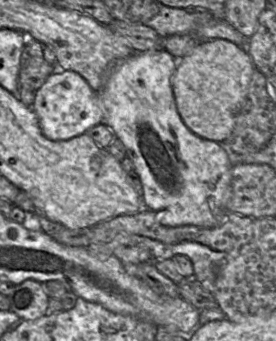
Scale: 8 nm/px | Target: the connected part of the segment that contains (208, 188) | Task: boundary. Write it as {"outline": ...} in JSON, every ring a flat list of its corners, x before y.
{"outline":[[163,49,132,54,112,68,103,88,97,92,98,101,104,113,103,123,124,144,127,156,134,164,143,186,144,206,156,212,157,220,164,226,212,228,225,219,234,165,218,142,197,136,184,124,172,88,178,60]]}

